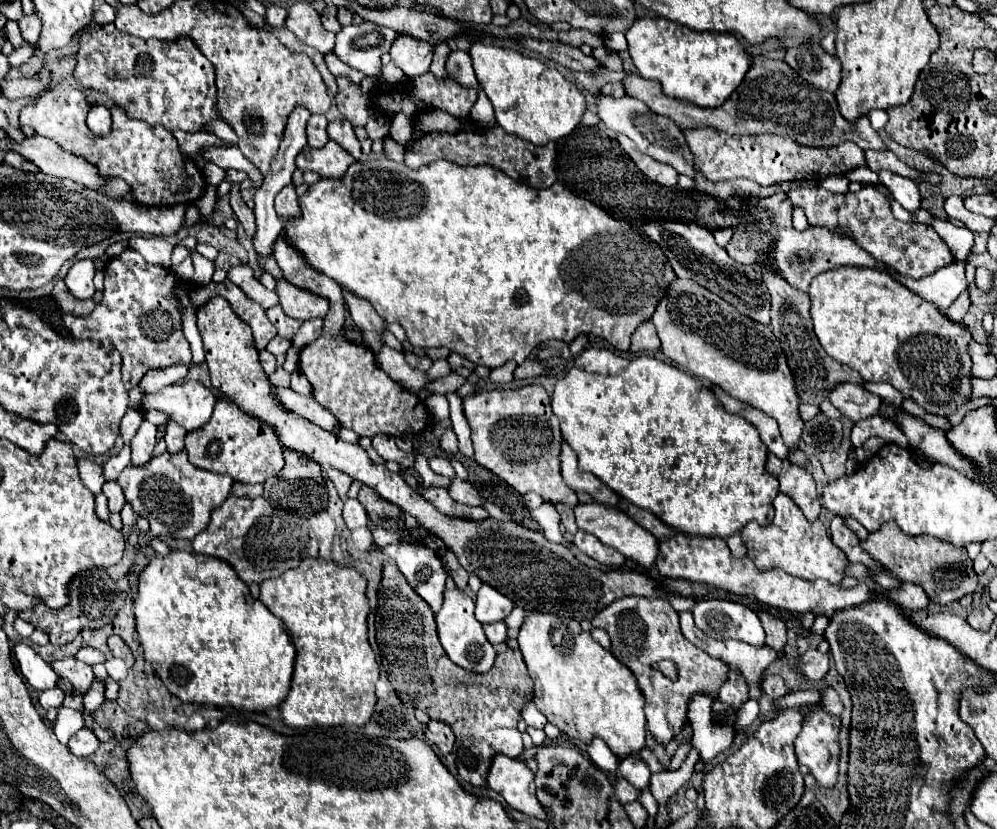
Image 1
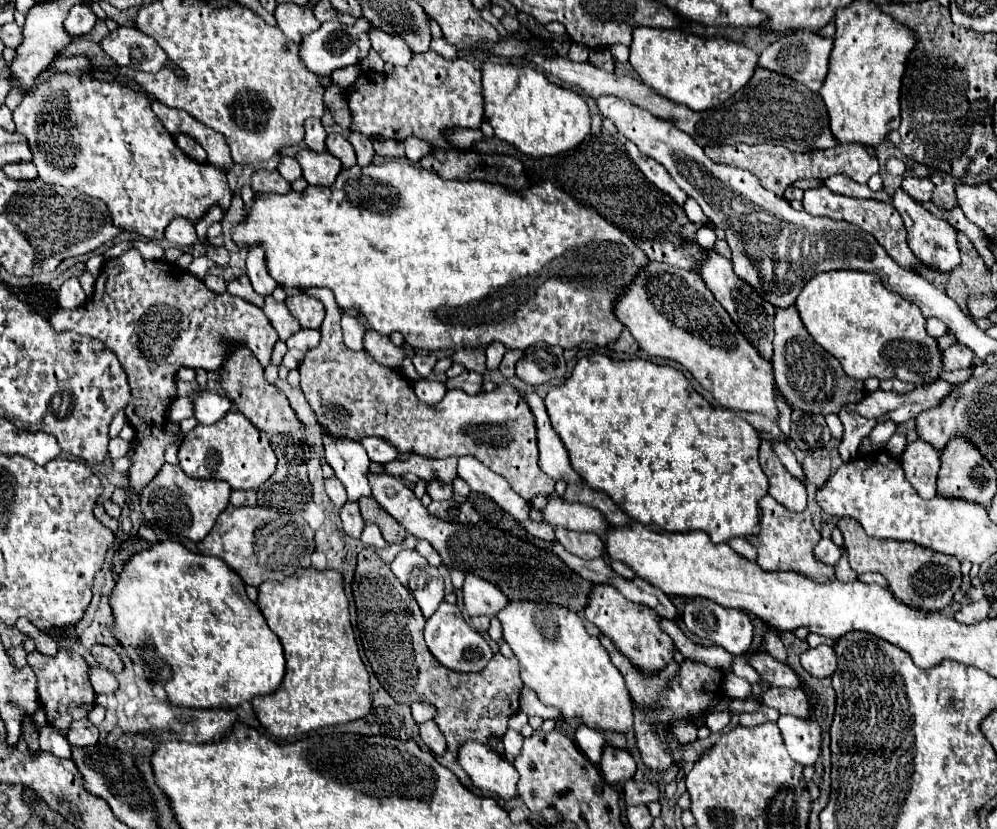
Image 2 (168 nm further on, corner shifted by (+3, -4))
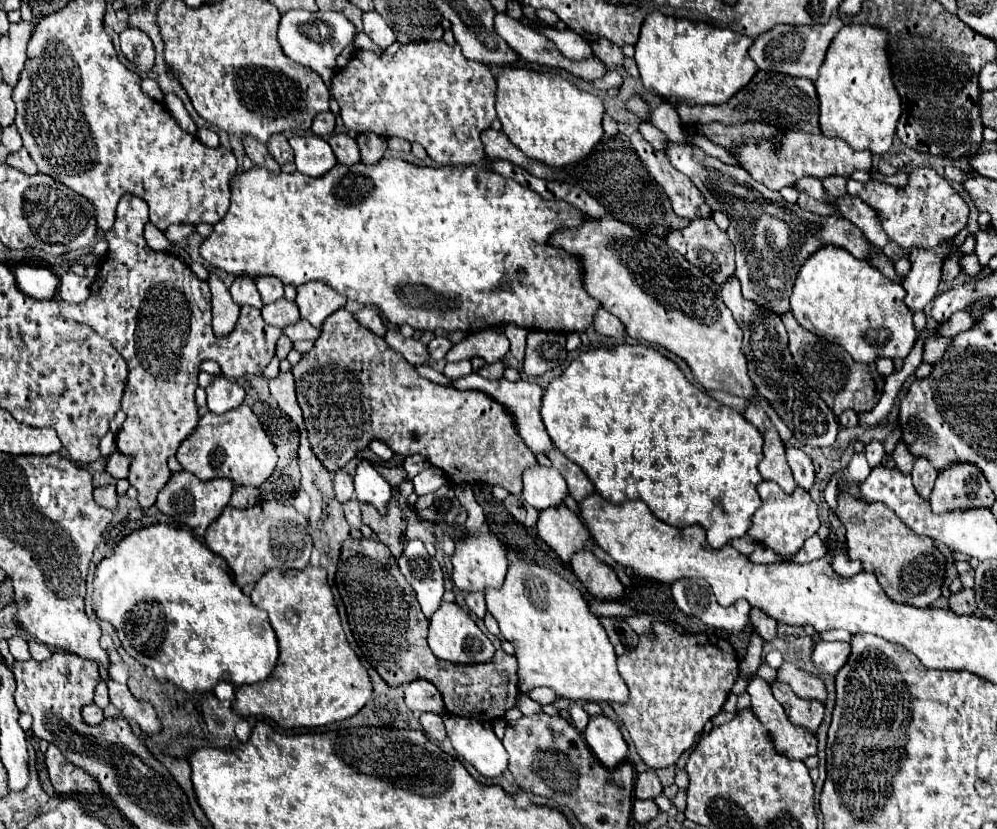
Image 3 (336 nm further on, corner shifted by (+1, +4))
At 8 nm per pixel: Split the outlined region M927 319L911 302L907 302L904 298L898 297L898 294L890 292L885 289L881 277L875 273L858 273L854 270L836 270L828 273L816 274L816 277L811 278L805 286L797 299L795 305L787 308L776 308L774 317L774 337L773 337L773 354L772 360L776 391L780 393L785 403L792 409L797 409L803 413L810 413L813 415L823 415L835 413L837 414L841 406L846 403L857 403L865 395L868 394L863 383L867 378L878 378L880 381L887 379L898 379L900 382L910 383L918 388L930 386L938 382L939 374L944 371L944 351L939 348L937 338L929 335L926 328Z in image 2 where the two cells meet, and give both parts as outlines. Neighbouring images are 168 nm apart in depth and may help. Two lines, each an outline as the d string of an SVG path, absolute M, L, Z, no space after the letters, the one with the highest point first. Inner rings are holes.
M854 270L816 274L816 277L803 286L794 306L811 337L841 363L847 376L862 381L867 378L878 378L880 381L898 379L918 388L930 386L940 380L939 374L944 371L944 351L939 348L937 338L927 332L927 319L918 306L886 290L879 275Z
M796 306L776 308L772 345L773 354L770 360L772 360L774 368L776 391L780 393L780 398L782 398L789 407L792 407L792 409L813 415L823 415L823 417L825 417L826 414L837 414L844 404L857 403L868 394L863 381L847 376L841 367L841 363L839 363L833 355L829 355L825 349L811 337L811 334L809 334L801 320Z

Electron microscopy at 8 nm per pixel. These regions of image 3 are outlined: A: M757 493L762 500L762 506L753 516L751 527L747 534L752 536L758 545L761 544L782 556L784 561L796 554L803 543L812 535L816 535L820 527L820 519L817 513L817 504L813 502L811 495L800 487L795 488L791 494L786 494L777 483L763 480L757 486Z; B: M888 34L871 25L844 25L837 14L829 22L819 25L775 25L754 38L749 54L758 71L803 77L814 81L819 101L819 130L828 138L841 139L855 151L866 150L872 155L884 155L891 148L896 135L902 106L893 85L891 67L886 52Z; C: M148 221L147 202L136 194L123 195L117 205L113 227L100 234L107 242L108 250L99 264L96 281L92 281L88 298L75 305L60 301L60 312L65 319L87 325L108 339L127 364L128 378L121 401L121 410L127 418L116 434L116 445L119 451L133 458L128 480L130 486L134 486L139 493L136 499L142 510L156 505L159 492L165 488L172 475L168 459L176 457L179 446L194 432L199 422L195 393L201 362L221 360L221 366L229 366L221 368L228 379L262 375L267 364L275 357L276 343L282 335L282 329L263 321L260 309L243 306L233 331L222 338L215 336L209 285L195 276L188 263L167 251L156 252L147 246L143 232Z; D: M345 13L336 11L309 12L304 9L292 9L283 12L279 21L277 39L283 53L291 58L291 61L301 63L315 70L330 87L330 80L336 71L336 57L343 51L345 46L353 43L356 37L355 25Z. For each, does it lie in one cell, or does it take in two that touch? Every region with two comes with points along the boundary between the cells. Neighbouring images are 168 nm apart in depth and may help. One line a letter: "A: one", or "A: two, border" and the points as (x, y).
A: one
B: two, border (844, 25), (830, 41), (814, 81)
C: one
D: one

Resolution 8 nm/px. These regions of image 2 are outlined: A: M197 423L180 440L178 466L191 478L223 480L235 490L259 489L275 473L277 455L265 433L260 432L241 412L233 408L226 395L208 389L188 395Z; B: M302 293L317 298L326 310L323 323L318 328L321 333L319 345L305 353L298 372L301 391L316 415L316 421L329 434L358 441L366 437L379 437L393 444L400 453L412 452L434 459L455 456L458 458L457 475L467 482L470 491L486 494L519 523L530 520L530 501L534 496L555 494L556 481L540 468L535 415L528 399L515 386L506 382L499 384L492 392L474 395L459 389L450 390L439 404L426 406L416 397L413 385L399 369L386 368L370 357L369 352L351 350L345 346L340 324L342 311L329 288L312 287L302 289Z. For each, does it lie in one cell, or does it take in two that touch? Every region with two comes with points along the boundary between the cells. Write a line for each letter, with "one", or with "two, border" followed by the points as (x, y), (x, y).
A: two, border (233, 408), (213, 423), (198, 423)
B: two, border (458, 458), (465, 454), (473, 455), (492, 471), (498, 473), (517, 493), (529, 501)

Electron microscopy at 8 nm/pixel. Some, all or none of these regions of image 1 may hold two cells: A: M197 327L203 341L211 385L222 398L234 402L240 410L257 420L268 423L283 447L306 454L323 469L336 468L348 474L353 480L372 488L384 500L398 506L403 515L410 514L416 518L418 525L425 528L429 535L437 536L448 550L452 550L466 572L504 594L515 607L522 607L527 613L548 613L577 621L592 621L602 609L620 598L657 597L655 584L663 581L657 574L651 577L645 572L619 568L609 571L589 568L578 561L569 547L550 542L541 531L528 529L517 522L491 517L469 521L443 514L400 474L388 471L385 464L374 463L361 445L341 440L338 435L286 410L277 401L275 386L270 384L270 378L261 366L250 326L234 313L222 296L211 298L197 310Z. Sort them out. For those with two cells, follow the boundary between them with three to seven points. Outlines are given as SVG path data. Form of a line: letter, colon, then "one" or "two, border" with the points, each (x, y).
A: one

